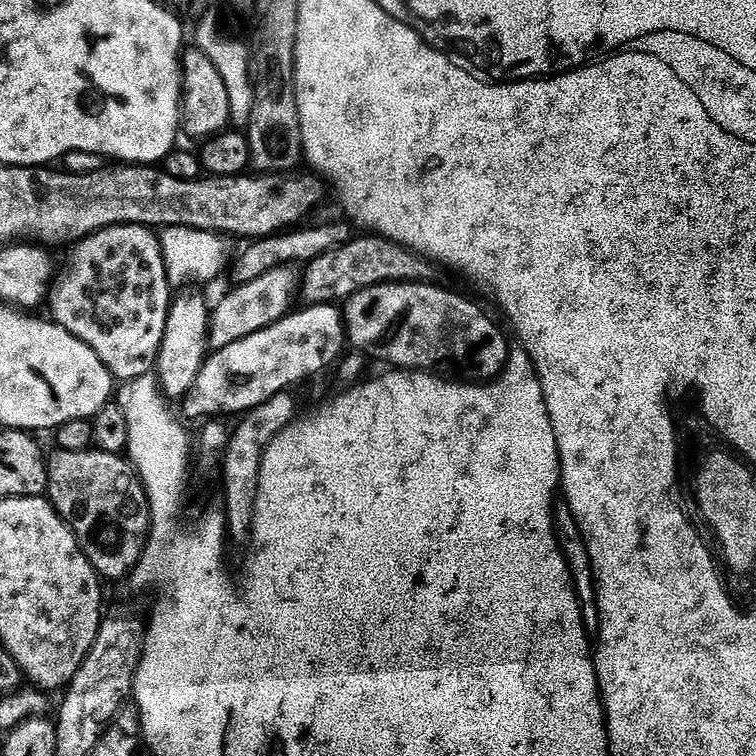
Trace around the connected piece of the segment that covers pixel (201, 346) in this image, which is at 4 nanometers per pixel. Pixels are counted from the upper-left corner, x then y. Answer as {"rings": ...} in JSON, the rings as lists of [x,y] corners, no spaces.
{"rings":[[[190,292],[177,295],[172,303],[172,308],[168,312],[166,334],[163,336],[157,360],[156,372],[160,386],[170,400],[180,400],[188,396],[210,352],[209,305],[206,306],[202,297],[188,293]]]}

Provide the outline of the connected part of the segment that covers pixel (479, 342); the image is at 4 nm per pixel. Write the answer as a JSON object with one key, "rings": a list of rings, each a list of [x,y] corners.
{"rings":[[[436,282],[387,283],[370,286],[346,300],[342,311],[344,326],[348,329],[348,344],[357,353],[377,356],[392,364],[396,370],[436,370],[476,382],[491,382],[504,373],[510,355],[510,343],[504,332],[475,304],[448,288],[439,288]]]}

